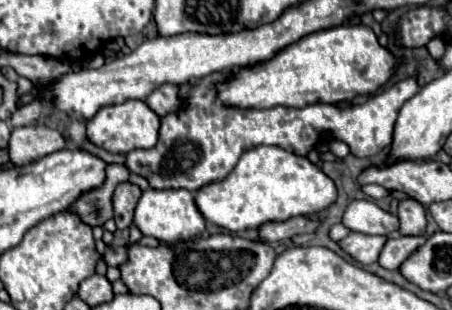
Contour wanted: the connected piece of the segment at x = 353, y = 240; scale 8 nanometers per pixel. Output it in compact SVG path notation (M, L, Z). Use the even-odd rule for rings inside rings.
M350 233L346 239L340 241L340 247L360 261L362 265L370 265L378 259L382 247L386 243L386 237L382 235L364 235L364 233Z

